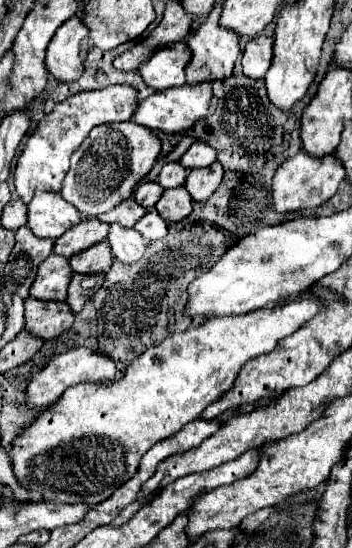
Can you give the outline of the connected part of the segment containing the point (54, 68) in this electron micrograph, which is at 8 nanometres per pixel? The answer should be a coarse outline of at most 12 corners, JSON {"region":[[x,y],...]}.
{"region":[[80,16],[64,22],[48,44],[46,68],[76,82],[90,48]]}

